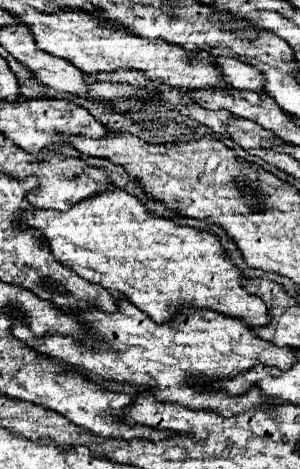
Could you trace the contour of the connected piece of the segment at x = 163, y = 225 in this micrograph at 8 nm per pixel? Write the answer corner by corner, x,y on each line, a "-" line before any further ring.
121,189
101,191
89,199
83,199
81,203
73,205
65,213
27,207
21,213
19,221
31,229
41,231
53,257
57,261
65,263
65,267
69,267
77,275
85,277
89,283
97,283
97,285
109,289
113,295
127,297
157,323
171,319
183,303
201,307
201,309
213,309
223,315
243,319
249,327
259,327
259,325
269,323
265,303
259,301
257,297
249,295
241,287
245,277
233,265
233,261
225,255
225,251
215,235
197,231
191,227
179,227
171,219
155,217
153,213
149,213
145,209
143,203
139,203
133,195
129,195

